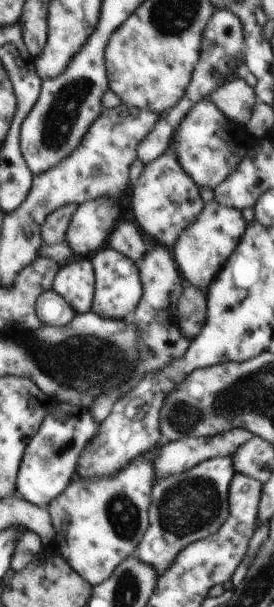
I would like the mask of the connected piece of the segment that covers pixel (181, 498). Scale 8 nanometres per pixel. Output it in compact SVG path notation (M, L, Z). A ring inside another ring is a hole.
M223 456L200 462L175 476L155 480L148 510L149 528L134 555L143 564L155 568L157 576L163 576L186 546L215 534L229 514L228 492L235 473L232 456Z

